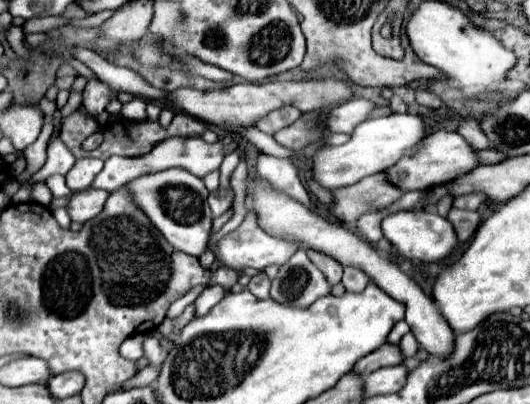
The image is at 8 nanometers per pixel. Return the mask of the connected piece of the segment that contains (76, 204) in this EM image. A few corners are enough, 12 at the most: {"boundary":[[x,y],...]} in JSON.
{"boundary":[[86,189],[70,195],[66,211],[72,221],[94,219],[108,191]]}

